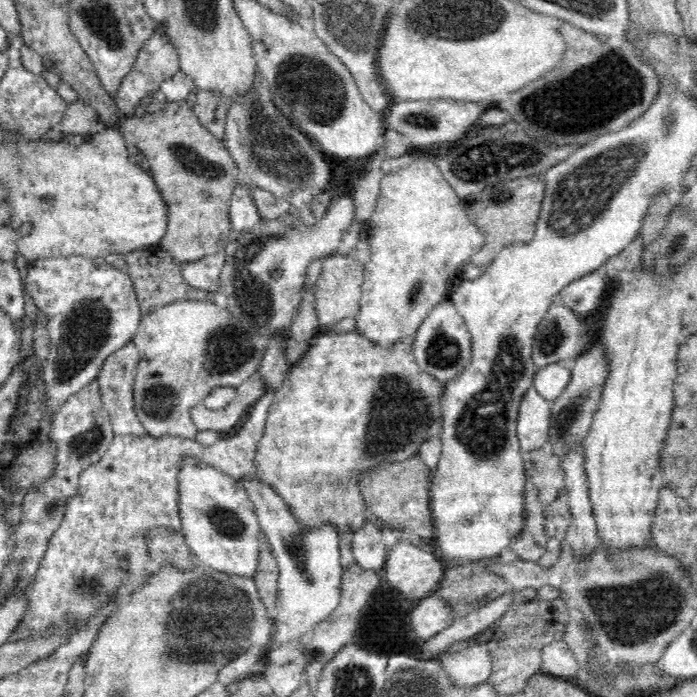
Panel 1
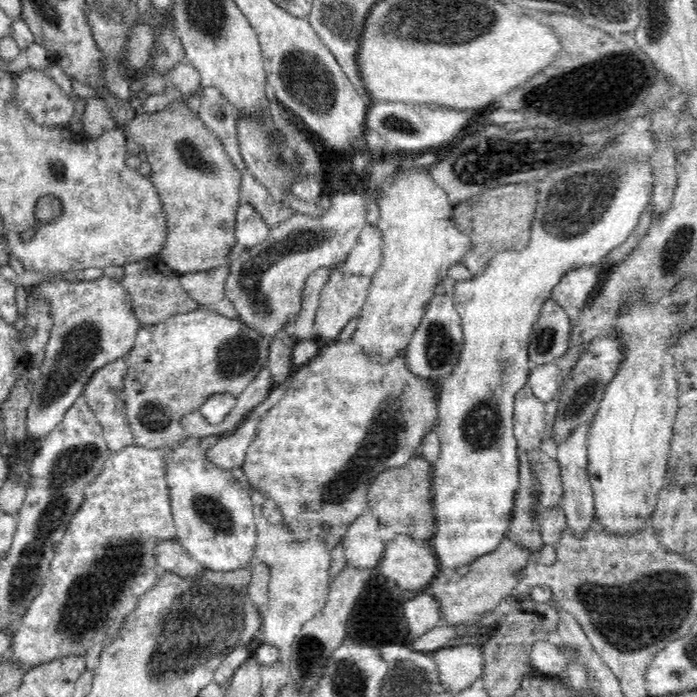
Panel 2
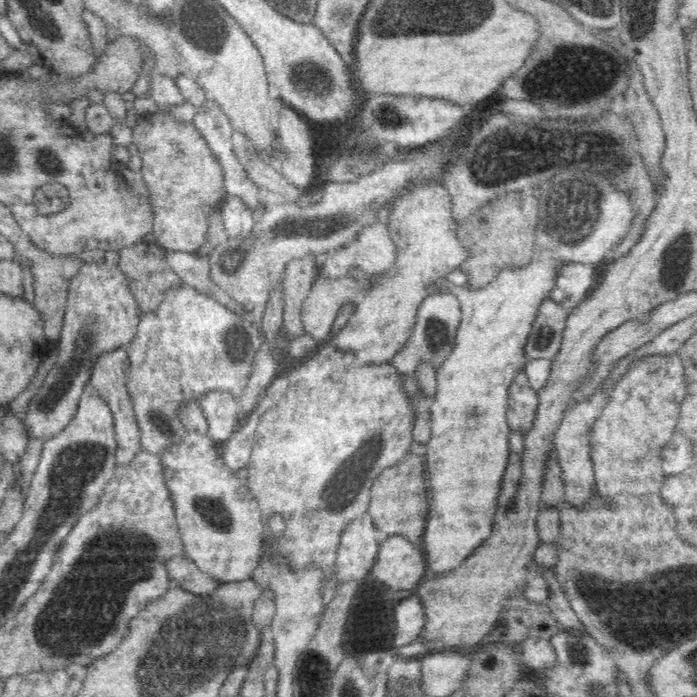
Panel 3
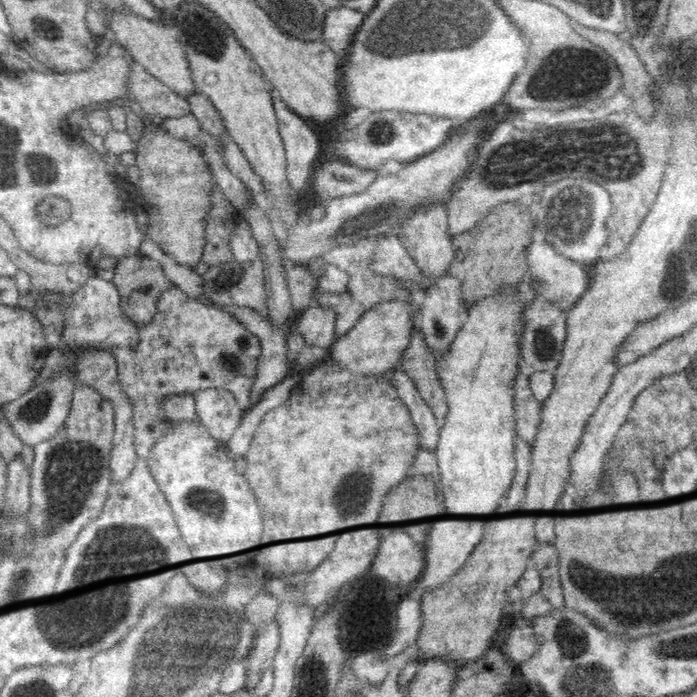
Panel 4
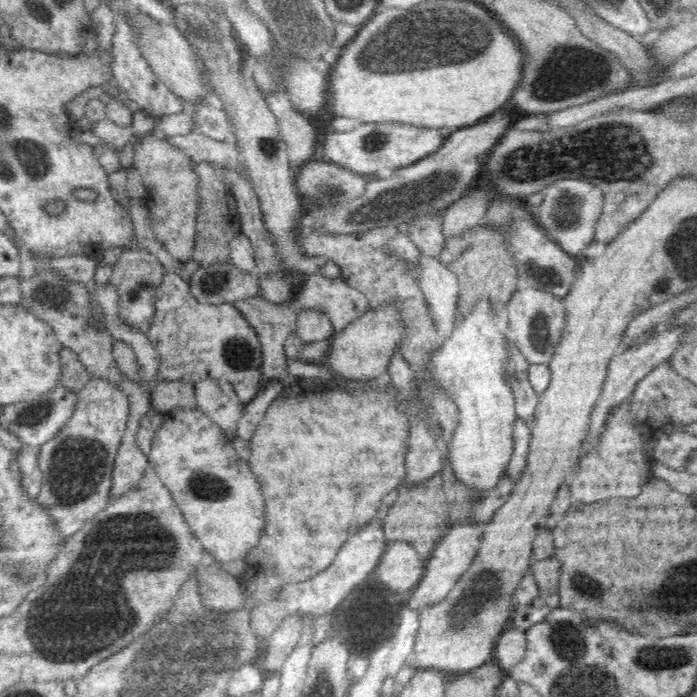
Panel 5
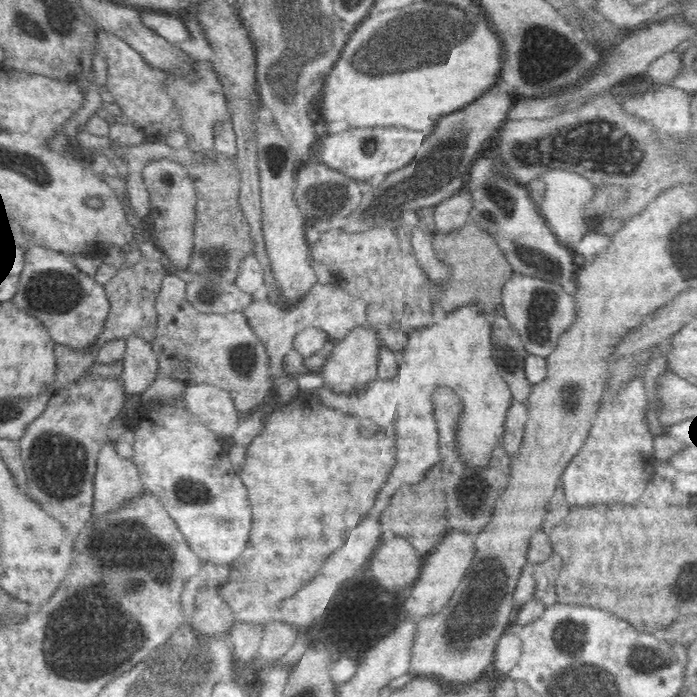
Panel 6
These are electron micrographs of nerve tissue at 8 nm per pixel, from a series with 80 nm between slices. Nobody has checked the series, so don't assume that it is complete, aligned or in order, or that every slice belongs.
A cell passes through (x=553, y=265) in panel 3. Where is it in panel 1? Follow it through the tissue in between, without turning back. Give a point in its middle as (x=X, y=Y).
(x=595, y=201)

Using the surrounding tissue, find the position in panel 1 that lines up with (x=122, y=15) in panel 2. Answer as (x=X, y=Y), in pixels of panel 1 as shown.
(x=115, y=22)

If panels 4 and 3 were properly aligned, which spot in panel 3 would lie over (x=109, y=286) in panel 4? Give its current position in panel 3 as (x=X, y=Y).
(x=110, y=274)

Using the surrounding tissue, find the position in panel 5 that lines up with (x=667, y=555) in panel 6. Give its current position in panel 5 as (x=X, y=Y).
(x=670, y=556)

